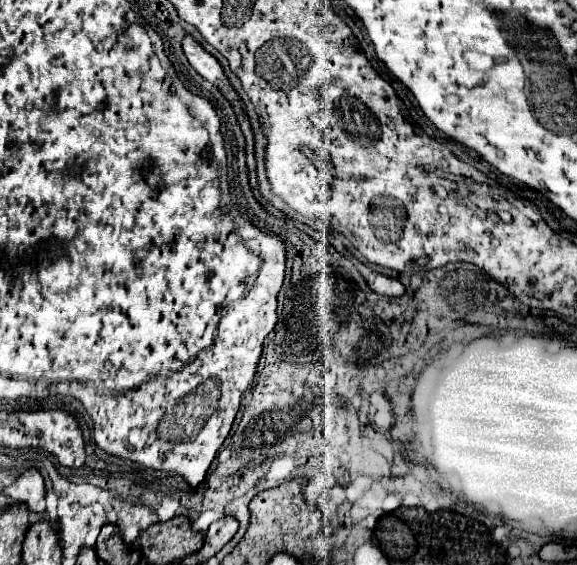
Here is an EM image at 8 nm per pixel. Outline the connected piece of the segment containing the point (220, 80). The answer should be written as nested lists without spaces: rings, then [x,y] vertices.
[[[187,35],[183,39],[183,51],[189,59],[189,63],[193,65],[193,69],[205,77],[207,81],[211,81],[215,87],[219,87],[219,91],[227,97],[227,101],[231,101],[231,105],[235,107],[235,115],[237,115],[237,121],[239,121],[239,127],[245,135],[245,143],[247,143],[247,169],[249,169],[249,175],[255,177],[255,157],[253,157],[253,131],[251,131],[251,125],[249,125],[249,119],[247,119],[247,113],[245,113],[245,107],[243,107],[243,101],[239,99],[239,95],[235,93],[235,89],[231,87],[231,83],[227,81],[225,73],[223,73],[223,67],[219,65],[219,61],[207,53],[191,35]]]

